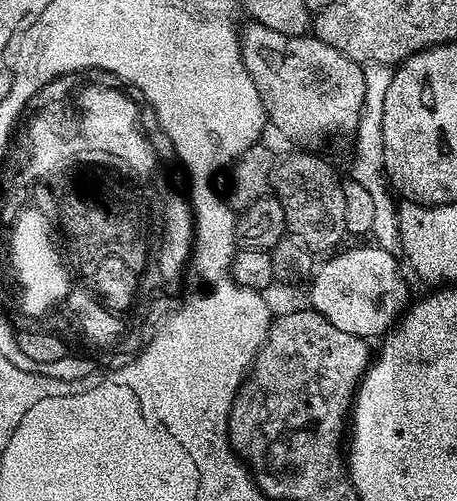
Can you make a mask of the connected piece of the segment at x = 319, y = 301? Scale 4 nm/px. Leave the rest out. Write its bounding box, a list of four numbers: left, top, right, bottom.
[309,245,411,339]

